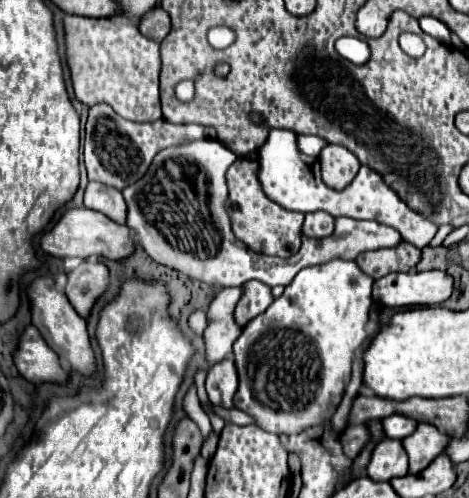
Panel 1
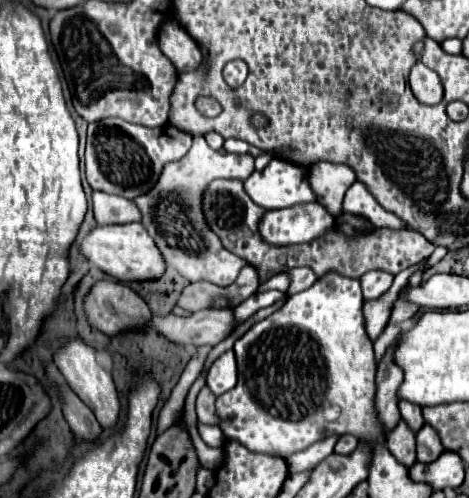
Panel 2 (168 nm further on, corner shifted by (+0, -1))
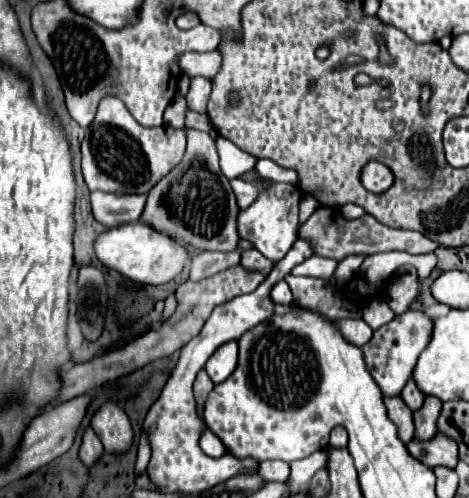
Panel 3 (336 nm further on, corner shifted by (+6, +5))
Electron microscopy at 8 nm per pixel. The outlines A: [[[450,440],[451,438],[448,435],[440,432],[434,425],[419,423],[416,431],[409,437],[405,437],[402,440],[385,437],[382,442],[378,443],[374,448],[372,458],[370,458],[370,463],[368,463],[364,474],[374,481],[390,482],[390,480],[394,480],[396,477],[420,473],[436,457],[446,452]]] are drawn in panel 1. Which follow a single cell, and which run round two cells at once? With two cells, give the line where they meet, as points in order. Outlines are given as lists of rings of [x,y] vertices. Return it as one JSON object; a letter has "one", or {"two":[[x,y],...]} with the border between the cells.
{"A":{"two":[[401,440],[401,445],[408,458],[409,473]]}}

